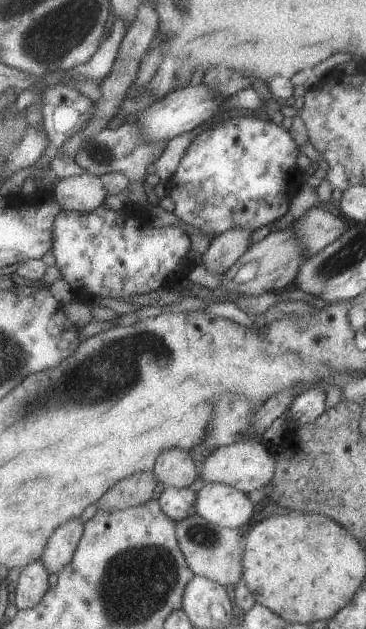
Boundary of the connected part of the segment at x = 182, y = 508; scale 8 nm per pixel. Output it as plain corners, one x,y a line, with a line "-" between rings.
164,488
157,501
162,512
174,522
196,513
196,493
189,488

